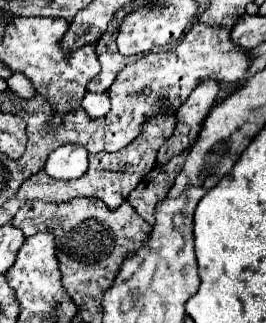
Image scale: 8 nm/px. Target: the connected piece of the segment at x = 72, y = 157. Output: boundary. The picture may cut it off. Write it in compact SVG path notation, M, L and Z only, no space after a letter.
M64 144L50 152L44 170L56 180L76 180L88 170L88 152L82 146Z

